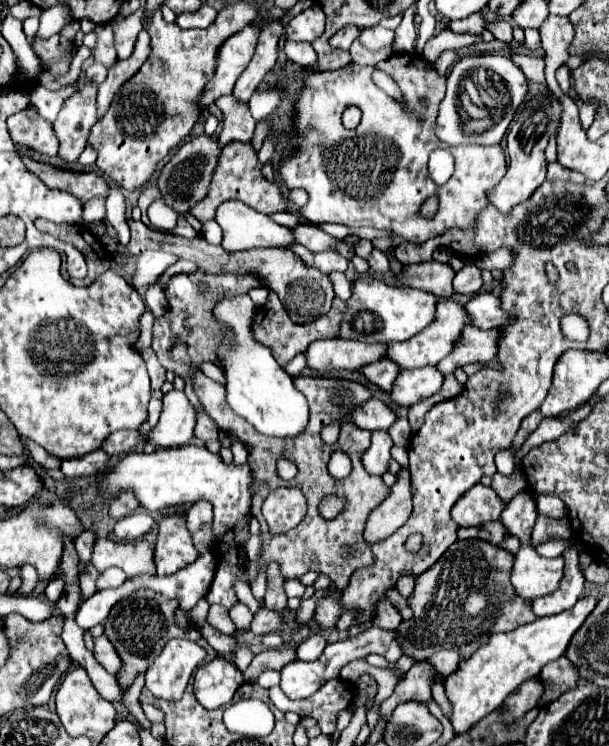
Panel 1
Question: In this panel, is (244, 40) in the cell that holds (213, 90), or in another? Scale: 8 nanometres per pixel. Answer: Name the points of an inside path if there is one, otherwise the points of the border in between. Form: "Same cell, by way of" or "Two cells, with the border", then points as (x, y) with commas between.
Same cell, by way of (244, 58)

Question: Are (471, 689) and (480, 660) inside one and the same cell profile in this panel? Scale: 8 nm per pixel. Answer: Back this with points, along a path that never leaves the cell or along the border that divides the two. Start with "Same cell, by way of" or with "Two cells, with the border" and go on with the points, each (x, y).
Same cell, by way of (468, 674)

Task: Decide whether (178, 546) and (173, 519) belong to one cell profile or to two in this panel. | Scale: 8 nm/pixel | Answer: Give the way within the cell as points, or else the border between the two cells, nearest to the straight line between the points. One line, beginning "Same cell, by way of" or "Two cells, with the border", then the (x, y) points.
Same cell, by way of (178, 532)

